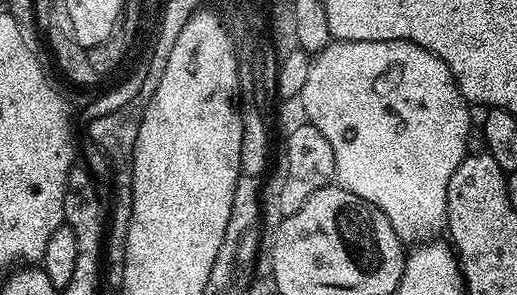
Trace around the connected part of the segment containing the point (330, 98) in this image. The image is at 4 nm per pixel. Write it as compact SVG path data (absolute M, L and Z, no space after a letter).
M334 40L326 49L311 59L307 82L304 83L300 95L300 103L306 111L305 119L328 138L334 155L334 174L337 183L347 188L352 194L364 198L372 206L386 215L392 222L396 234L403 245L417 246L425 241L435 239L445 229L446 207L448 206L448 182L452 182L452 174L456 174L456 166L467 156L466 139L472 127L468 102L462 97L462 91L456 86L448 66L435 52L424 50L410 40Z

